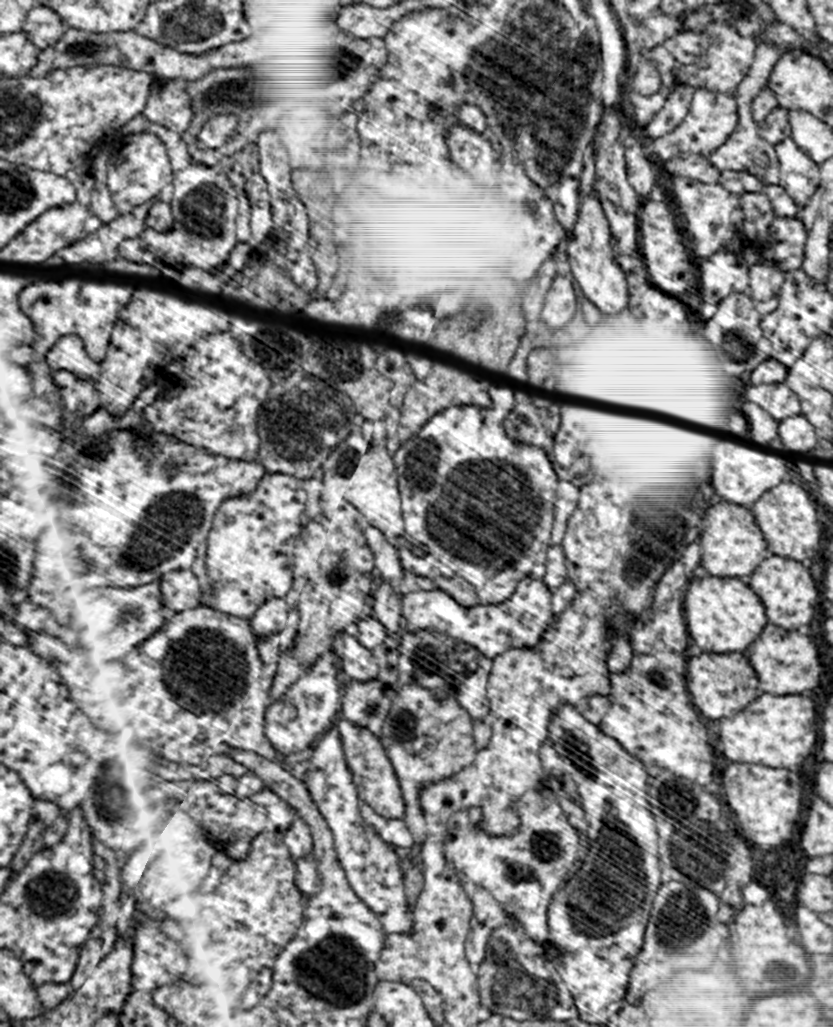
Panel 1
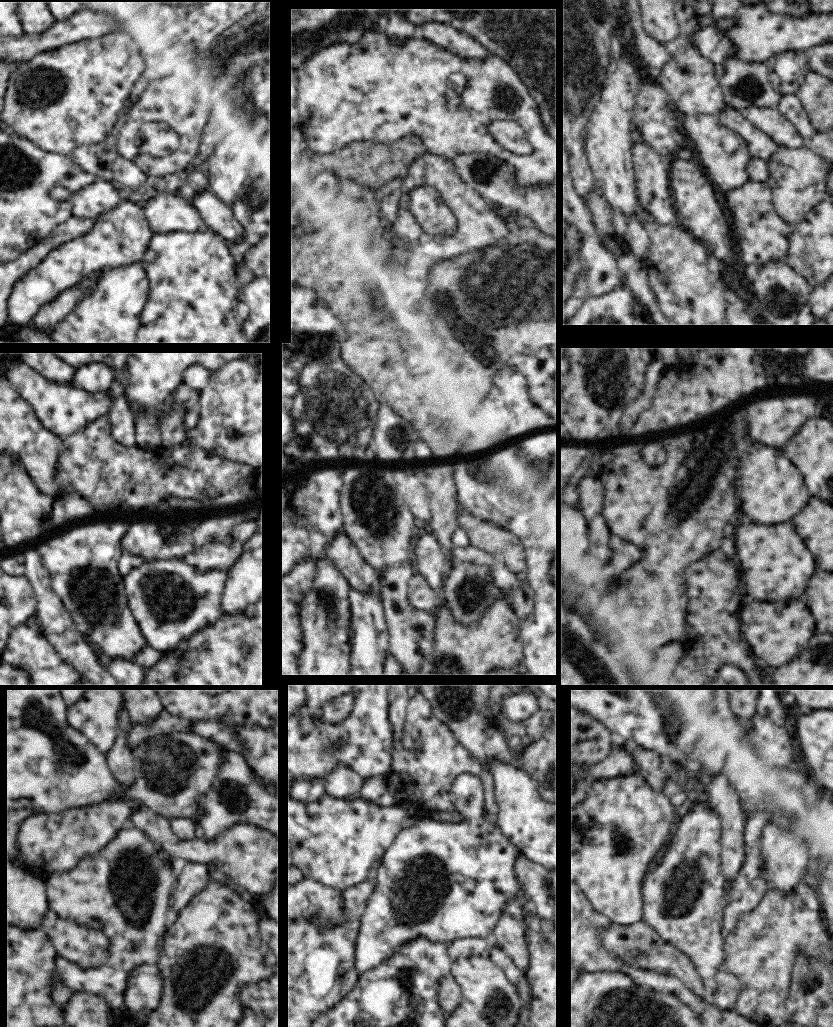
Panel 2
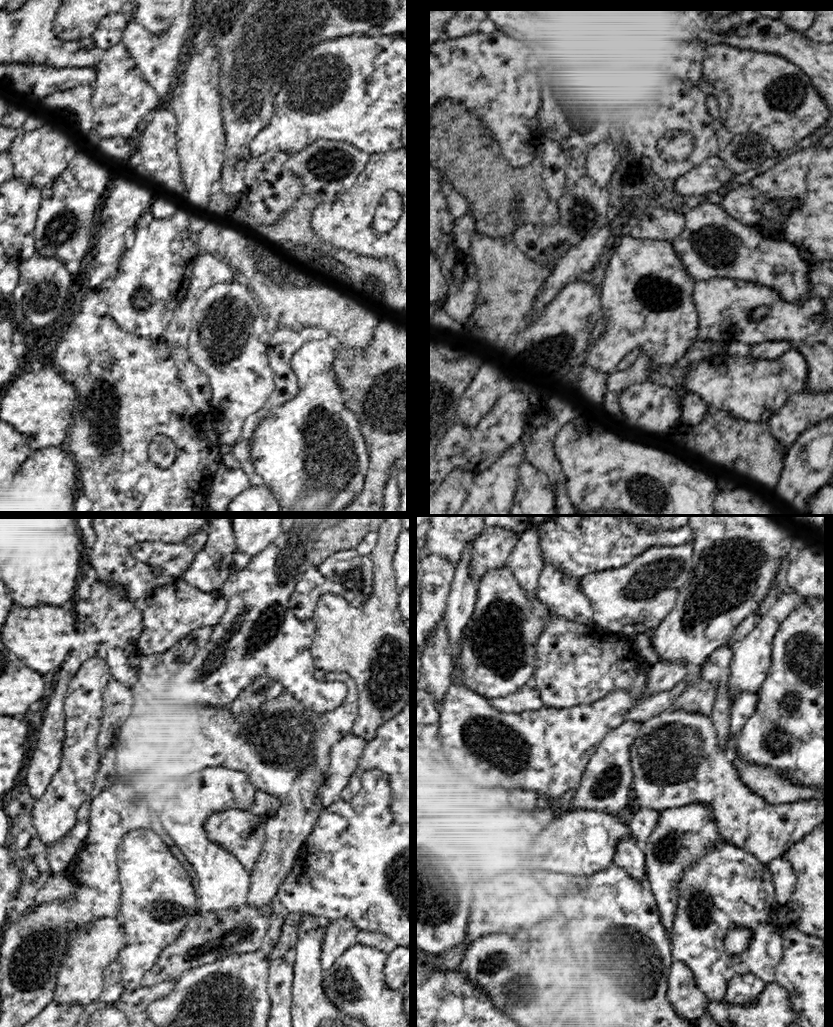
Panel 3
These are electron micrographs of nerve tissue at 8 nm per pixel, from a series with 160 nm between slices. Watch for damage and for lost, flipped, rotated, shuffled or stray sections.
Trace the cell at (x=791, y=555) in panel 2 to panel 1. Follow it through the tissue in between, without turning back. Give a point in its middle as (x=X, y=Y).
(x=723, y=615)

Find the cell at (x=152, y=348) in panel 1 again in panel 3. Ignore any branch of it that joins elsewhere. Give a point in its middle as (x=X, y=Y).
(x=645, y=294)

